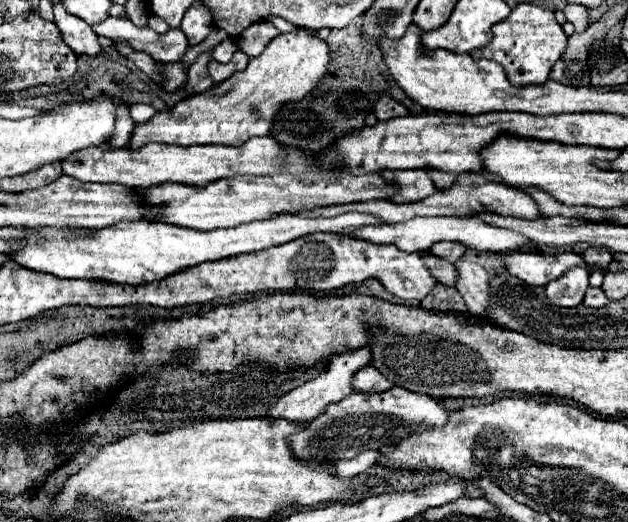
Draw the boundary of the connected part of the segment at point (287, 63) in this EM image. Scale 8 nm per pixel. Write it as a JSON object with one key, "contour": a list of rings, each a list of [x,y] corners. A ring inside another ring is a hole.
{"contour":[[[295,28],[291,34],[279,34],[275,36],[263,50],[263,54],[249,60],[249,66],[243,72],[233,74],[221,84],[213,84],[209,90],[189,96],[175,104],[171,110],[157,112],[151,120],[135,124],[127,148],[143,148],[143,144],[157,142],[157,144],[175,144],[175,146],[195,146],[195,144],[227,144],[227,146],[239,146],[245,144],[253,136],[267,136],[269,126],[279,112],[279,108],[287,102],[299,102],[303,100],[327,74],[329,64],[329,46],[325,40],[317,36],[317,30],[307,28]],[[251,108],[257,108],[261,116],[253,114]]]}

